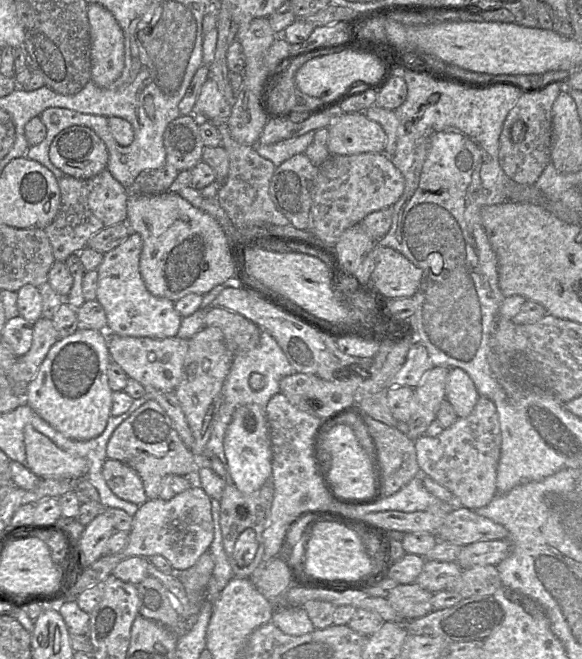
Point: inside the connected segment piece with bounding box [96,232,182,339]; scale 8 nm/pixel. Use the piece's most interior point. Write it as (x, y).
(131, 310)

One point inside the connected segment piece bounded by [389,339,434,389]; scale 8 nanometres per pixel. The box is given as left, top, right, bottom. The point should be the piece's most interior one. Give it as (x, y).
(418, 363)

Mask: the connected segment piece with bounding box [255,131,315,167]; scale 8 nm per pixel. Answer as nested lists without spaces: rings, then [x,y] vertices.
[[[309,131],[301,136],[280,141],[271,145],[255,145],[256,152],[264,159],[271,161],[275,167],[296,154],[302,154],[313,142],[315,131]]]

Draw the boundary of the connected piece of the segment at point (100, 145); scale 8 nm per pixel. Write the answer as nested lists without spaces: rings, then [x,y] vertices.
[[[71,126],[59,132],[49,148],[49,158],[65,175],[89,179],[107,167],[105,143],[90,128]]]

